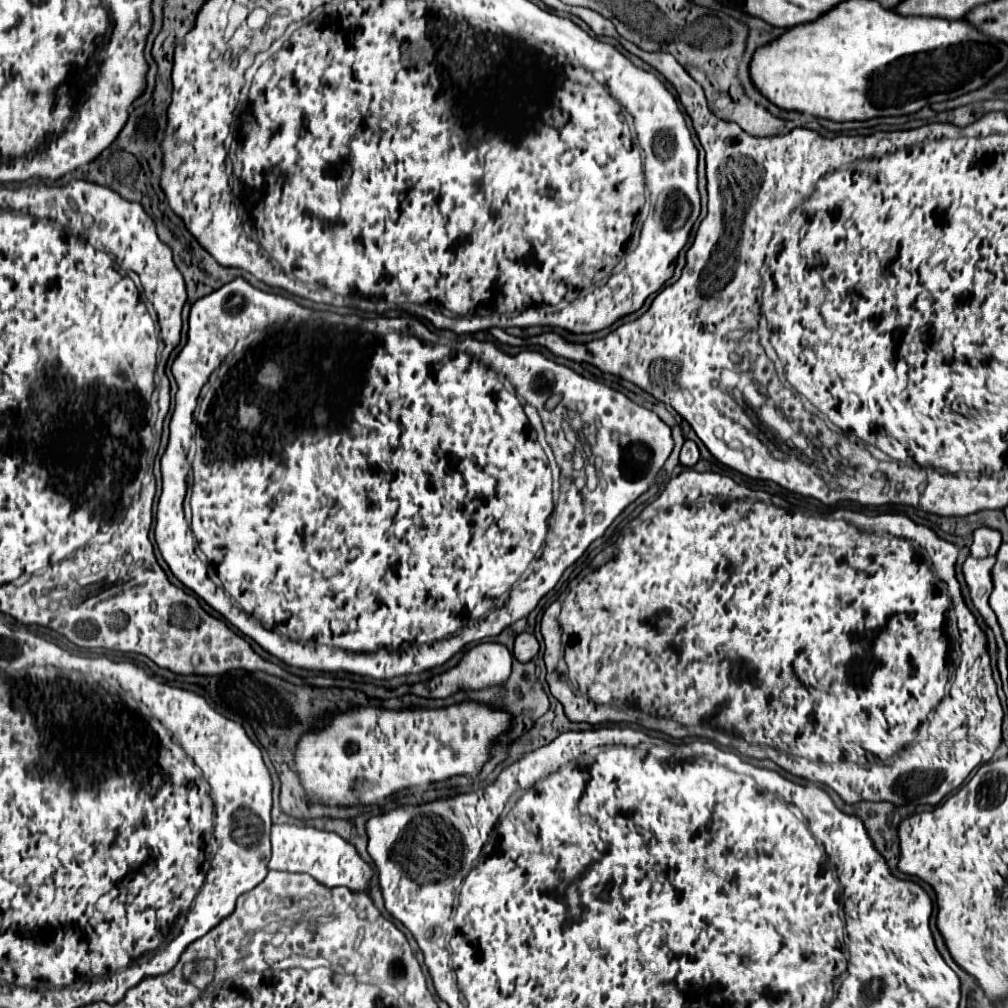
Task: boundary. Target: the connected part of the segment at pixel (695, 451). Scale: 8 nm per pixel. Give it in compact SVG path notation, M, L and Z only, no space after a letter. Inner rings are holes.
M685 440L683 448L681 448L679 462L683 466L687 466L687 468L693 468L697 464L697 460L699 460L699 448L697 448L697 444L693 440Z

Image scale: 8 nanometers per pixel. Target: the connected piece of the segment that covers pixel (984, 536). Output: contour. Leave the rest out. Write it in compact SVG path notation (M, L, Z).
M979 528L973 534L973 544L971 544L971 556L975 558L985 558L985 556L995 556L1001 546L1001 534L993 528Z

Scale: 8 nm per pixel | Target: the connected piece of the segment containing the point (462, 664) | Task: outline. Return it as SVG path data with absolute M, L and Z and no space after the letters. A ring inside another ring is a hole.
M481 642L481 644L473 646L473 648L469 648L467 652L463 652L463 658L459 660L457 666L445 670L443 674L433 676L427 682L429 696L431 698L447 698L449 694L455 694L461 688L481 690L481 688L487 688L487 686L499 686L499 684L503 684L509 678L509 674L511 674L511 662L513 662L513 658L511 658L509 650L503 644Z

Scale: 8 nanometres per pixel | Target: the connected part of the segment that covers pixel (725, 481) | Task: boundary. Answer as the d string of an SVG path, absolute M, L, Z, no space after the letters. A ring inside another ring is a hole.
M685 470L679 476L671 478L665 484L661 496L621 530L617 542L602 551L601 556L600 554L597 556L597 561L603 563L601 566L607 566L607 569L597 568L595 557L567 586L569 594L563 606L561 599L556 600L548 606L541 620L541 634L545 643L543 660L547 666L549 692L563 704L565 716L571 722L589 722L589 724L637 722L649 730L657 730L673 738L687 738L687 736L699 738L699 726L707 724L707 740L719 742L721 746L733 746L735 750L751 758L759 760L769 758L785 772L797 778L833 788L847 804L857 804L861 800L869 802L883 800L895 806L911 802L915 806L917 804L937 806L949 792L957 790L965 782L965 778L973 768L989 762L993 752L1001 744L1003 708L997 696L997 686L991 676L987 636L977 626L975 616L964 602L960 584L955 580L955 560L959 548L940 538L930 528L911 522L905 514L882 513L867 516L858 511L841 510L840 520L813 518L805 516L803 512L797 512L795 506L787 504L777 496L773 498L771 494L749 490L747 486L739 486L727 476L715 472ZM559 626L563 632L567 676L571 684L567 684L567 680L557 672L557 664L563 654L559 642ZM958 633L961 664L955 670L949 696L943 698L943 690L947 684L947 648L952 646L950 639L956 639L951 634ZM923 646L925 650L929 650L925 658L921 658ZM931 710L935 710L933 728L929 724L927 740L915 742L919 728L925 724L927 714Z

